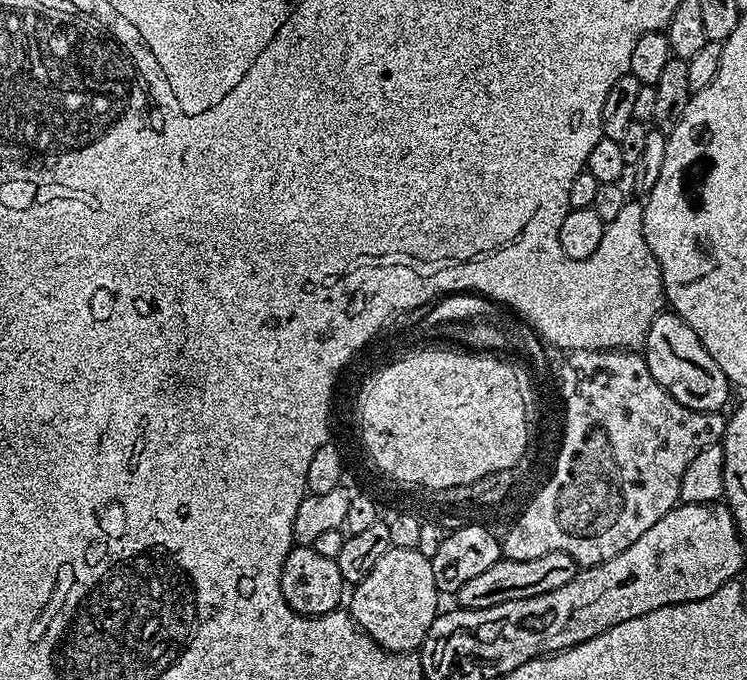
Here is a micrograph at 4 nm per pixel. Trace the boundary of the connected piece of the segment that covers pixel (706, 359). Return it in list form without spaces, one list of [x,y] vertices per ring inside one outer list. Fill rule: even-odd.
[[[665,310],[651,323],[647,338],[642,345],[642,352],[647,362],[647,369],[654,375],[654,380],[668,393],[688,409],[695,412],[720,412],[728,400],[731,381],[718,366],[709,351],[701,344],[694,330],[679,315]]]

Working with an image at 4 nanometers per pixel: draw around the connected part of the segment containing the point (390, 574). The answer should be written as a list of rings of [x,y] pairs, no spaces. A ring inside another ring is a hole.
[[[391,547],[386,554],[382,554],[382,558],[378,558],[374,570],[370,570],[370,574],[366,574],[366,578],[362,578],[362,582],[351,589],[346,600],[346,611],[367,636],[374,638],[374,642],[378,642],[378,646],[382,646],[387,652],[412,654],[423,644],[430,626],[441,611],[440,600],[442,593],[436,589],[431,559],[423,557],[416,548]]]

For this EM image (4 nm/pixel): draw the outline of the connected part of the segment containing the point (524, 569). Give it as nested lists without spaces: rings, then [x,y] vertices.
[[[561,552],[542,554],[542,558],[525,560],[501,558],[497,564],[490,566],[490,570],[470,578],[466,586],[454,593],[454,600],[459,607],[470,610],[482,610],[498,606],[502,602],[518,602],[518,598],[534,598],[538,594],[550,594],[550,590],[558,590],[558,586],[566,586],[566,582],[570,582],[570,578],[574,578],[577,571],[574,558]]]

